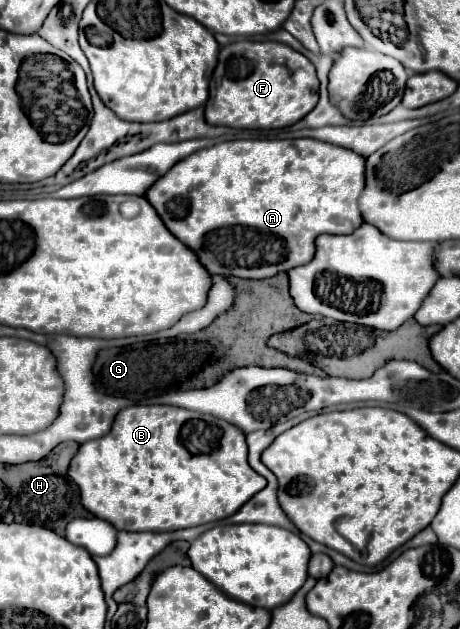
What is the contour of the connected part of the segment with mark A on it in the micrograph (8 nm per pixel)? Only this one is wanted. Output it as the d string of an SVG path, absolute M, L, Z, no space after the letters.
M238 139L238 141L224 141L212 147L206 147L202 151L192 153L190 157L178 161L166 175L162 175L146 193L150 205L154 205L156 213L172 231L172 235L182 241L190 251L196 253L198 261L204 265L204 269L210 275L224 275L224 277L240 277L240 279L266 279L274 277L280 271L290 271L298 265L306 265L314 257L314 239L322 233L330 235L348 235L352 229L358 229L362 225L362 217L358 211L358 197L364 189L364 157L336 145L328 145L316 139L272 139L272 141L260 141L260 139Z

